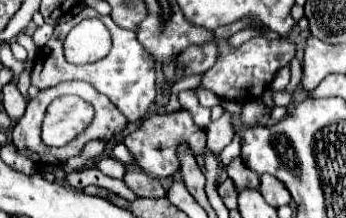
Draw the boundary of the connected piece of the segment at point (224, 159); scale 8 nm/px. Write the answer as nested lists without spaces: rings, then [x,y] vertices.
[[[234,136],[232,138],[232,142],[220,152],[220,162],[226,166],[226,164],[230,164],[230,160],[234,160],[238,154],[240,154],[240,146],[242,146],[242,138],[238,138],[238,136]]]

